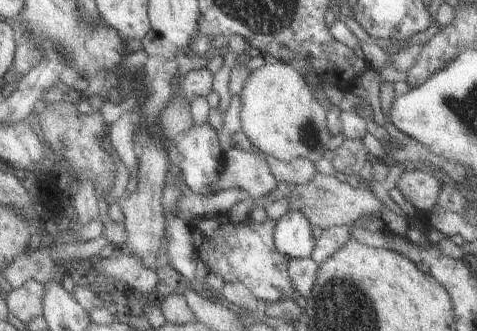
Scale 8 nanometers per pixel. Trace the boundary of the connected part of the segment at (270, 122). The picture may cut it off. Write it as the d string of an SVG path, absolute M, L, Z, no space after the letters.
M287 63L266 64L256 69L249 78L242 95L242 129L253 140L254 145L270 156L280 160L293 161L300 157L312 159L315 163L330 157L329 143L333 139L328 109L320 102L307 77Z

